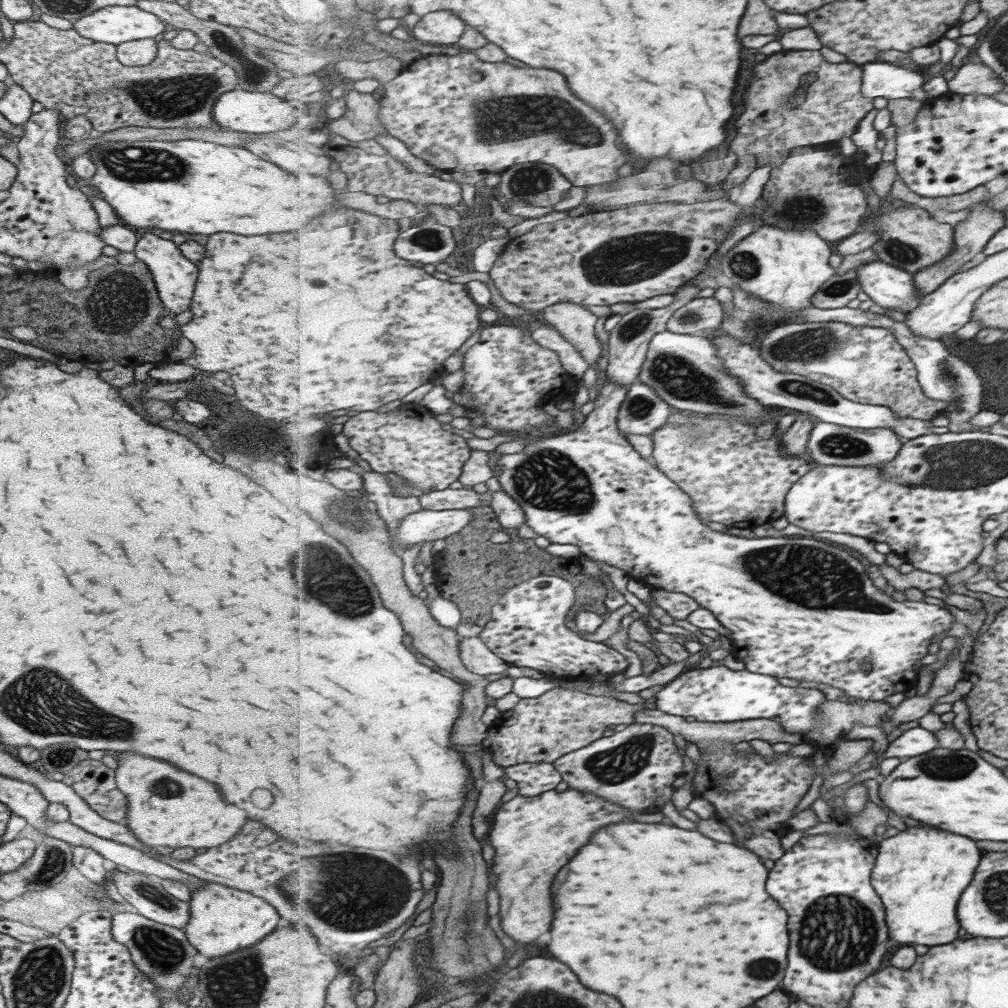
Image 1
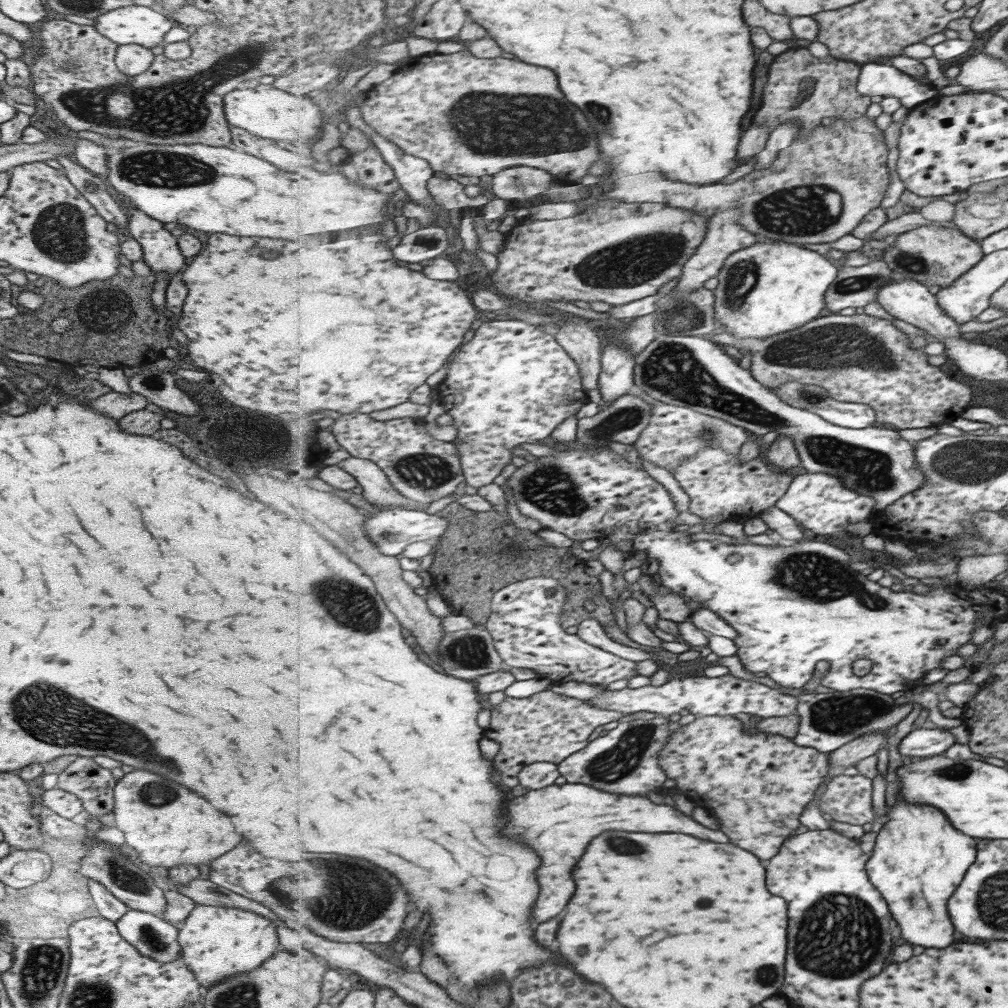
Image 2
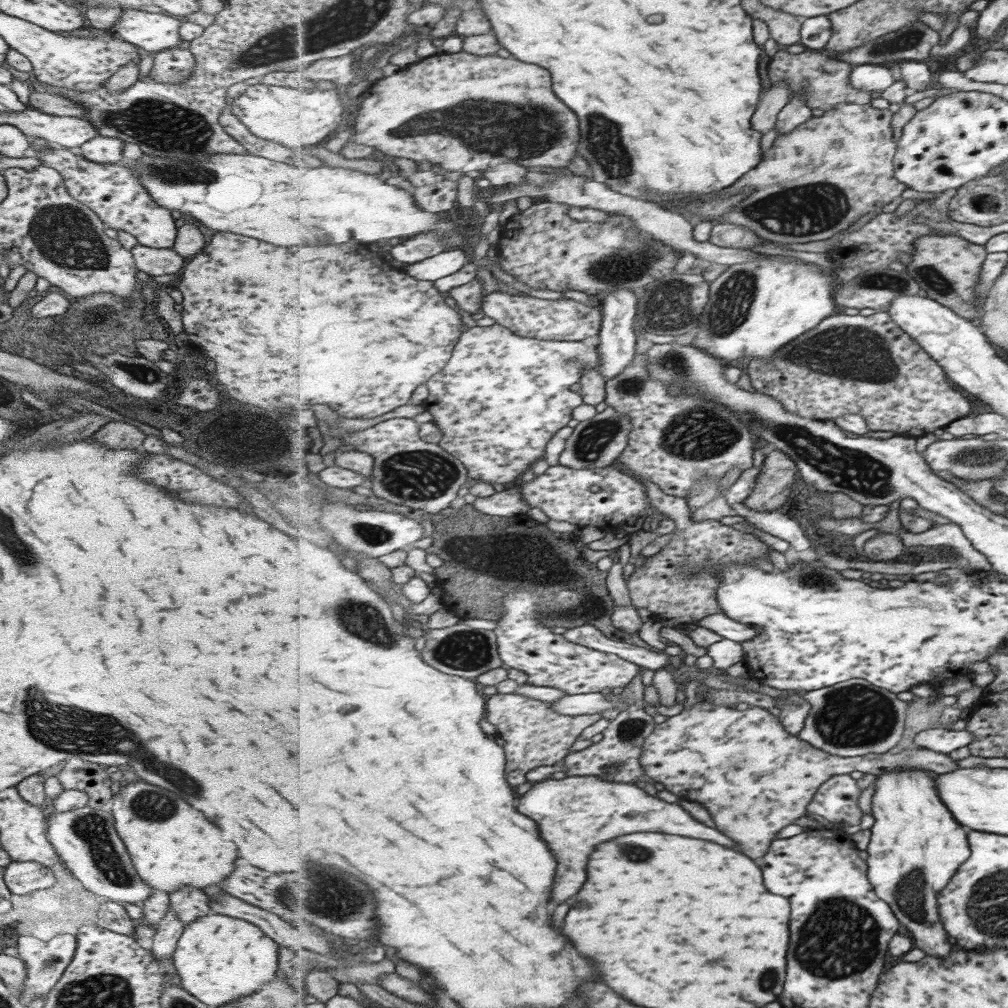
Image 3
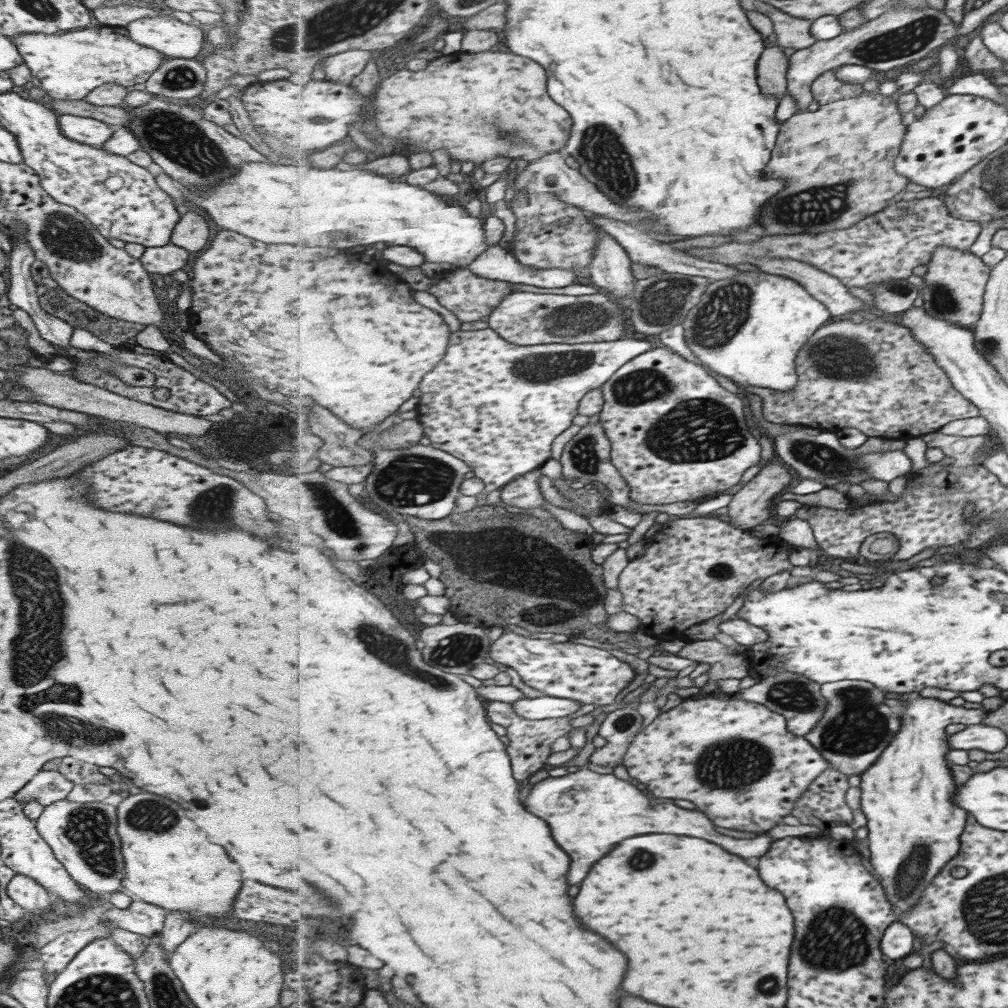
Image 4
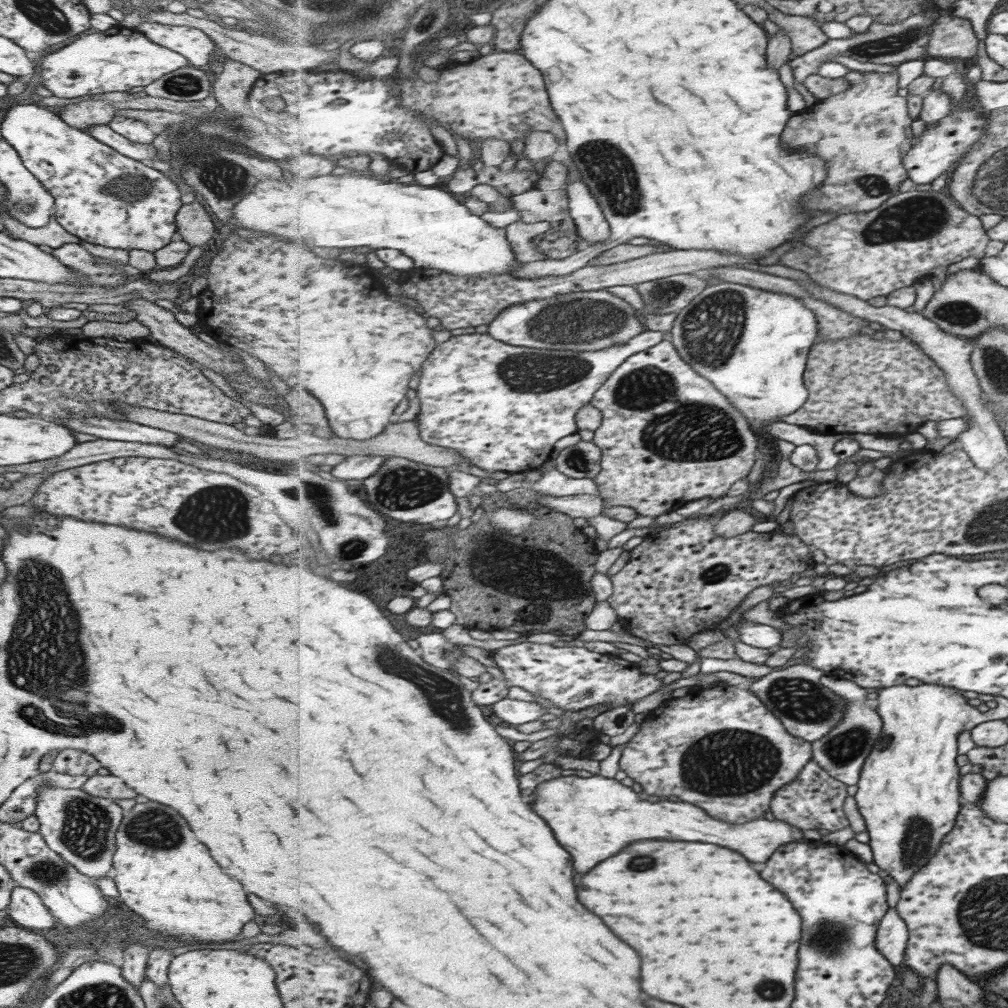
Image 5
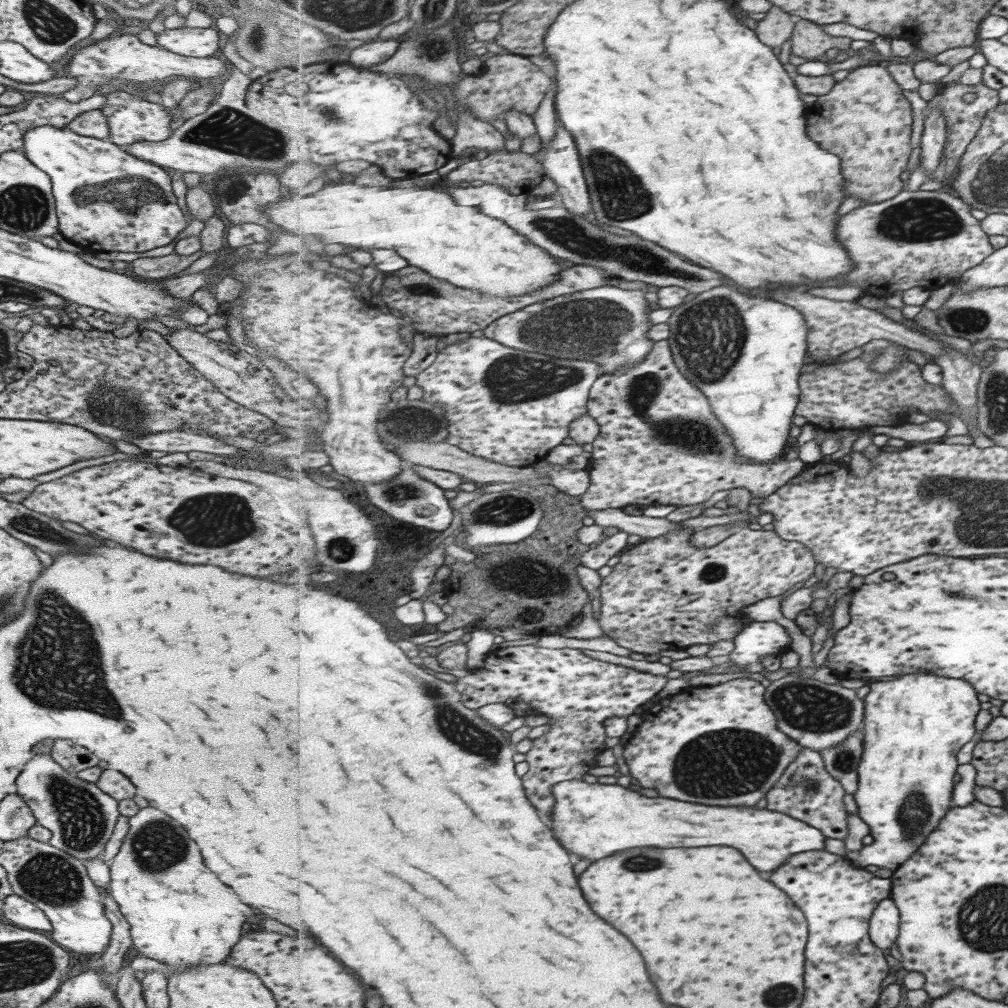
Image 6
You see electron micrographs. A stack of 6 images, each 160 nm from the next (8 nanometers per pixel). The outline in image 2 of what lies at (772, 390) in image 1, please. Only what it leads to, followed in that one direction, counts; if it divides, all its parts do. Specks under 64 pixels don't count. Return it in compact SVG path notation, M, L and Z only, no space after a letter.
M787 382L785 386L773 392L791 406L822 415L827 422L837 426L863 429L878 424L878 414L871 405L841 402L821 386Z

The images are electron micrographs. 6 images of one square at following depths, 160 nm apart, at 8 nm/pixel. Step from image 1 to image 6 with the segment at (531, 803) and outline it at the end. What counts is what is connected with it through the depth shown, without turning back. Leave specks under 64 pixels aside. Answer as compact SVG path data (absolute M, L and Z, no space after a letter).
M581 779L563 781L553 788L557 801L553 830L559 834L563 846L573 850L581 860L597 862L615 852L643 846L733 846L747 854L747 860L757 870L771 872L793 854L825 848L827 836L817 827L771 810L701 806L673 798L649 798L619 784L589 783Z

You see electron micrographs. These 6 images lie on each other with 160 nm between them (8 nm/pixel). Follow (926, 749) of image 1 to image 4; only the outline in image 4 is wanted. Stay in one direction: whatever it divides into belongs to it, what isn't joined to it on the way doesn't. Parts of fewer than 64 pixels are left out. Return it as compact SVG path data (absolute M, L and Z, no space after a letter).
M979 724L965 725L963 730L949 735L950 747L955 750L978 748L985 752L999 752L1006 744L1006 734L993 726Z

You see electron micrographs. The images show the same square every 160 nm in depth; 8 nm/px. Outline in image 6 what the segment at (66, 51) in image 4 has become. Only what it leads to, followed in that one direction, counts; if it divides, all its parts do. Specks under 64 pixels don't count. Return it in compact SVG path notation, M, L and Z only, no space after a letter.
M119 32L123 36L113 36L98 41L87 41L87 45L79 47L67 64L63 66L62 76L73 77L76 85L62 93L62 97L69 102L76 103L89 98L98 89L98 84L108 80L129 81L135 83L162 83L174 77L187 77L197 81L210 81L215 76L221 76L223 70L232 71L234 67L225 58L207 57L191 58L181 56L159 46L141 43L133 32Z

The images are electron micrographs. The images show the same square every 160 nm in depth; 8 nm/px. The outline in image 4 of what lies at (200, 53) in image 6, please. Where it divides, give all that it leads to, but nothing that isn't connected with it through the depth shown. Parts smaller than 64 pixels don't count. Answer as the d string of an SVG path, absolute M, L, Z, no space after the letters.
M168 12L132 20L124 27L133 42L171 58L193 59L204 42L203 27L181 23Z

